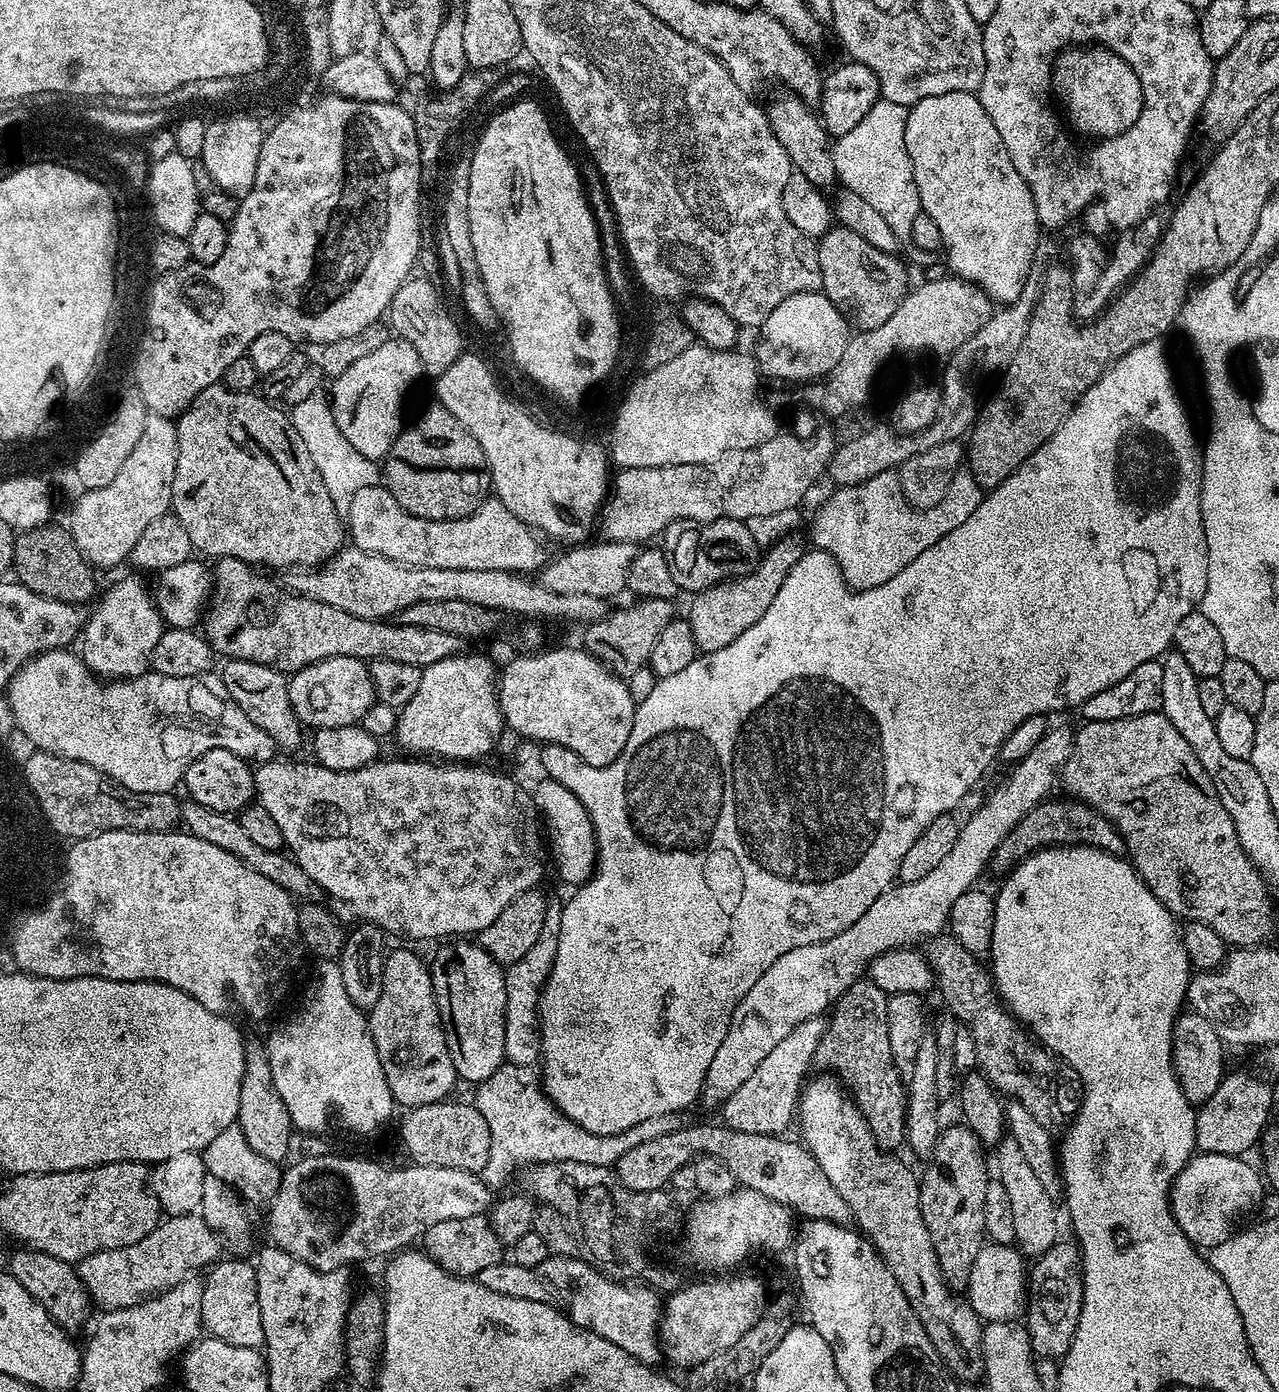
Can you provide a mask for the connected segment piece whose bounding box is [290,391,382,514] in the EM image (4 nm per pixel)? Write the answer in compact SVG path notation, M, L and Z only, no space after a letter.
M323 391L310 394L310 398L302 398L302 402L291 405L290 415L294 430L298 430L306 450L310 450L310 458L314 458L314 466L318 466L318 474L322 474L322 482L326 482L326 490L330 490L334 506L342 514L347 514L350 510L350 498L354 498L358 490L381 483L381 465L358 454L358 450L354 450L354 446L350 446L346 438L342 438L342 430L338 430L338 422L334 422L329 397Z

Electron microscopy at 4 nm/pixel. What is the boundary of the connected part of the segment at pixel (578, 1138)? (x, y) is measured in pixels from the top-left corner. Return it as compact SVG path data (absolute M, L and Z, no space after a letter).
M504 1063L488 1080L477 1085L474 1103L486 1126L490 1129L490 1156L480 1173L487 1186L498 1188L507 1182L510 1170L533 1164L549 1164L558 1161L585 1162L586 1165L613 1167L617 1159L642 1142L686 1129L695 1123L689 1109L670 1111L632 1126L618 1135L590 1134L572 1120L562 1115L543 1089L542 1076L535 1065Z

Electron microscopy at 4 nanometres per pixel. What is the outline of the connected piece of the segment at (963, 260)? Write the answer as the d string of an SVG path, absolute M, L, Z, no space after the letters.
M951 92L922 98L911 105L906 122L906 154L910 154L921 209L934 218L942 233L943 251L948 252L948 264L952 267L949 269L961 280L976 284L997 305L1014 303L1033 271L1032 259L1037 259L1042 243L1042 225L1030 186L1026 186L1022 174L1010 162L1006 142L1002 142L994 122L990 122L990 114L982 110L979 95Z

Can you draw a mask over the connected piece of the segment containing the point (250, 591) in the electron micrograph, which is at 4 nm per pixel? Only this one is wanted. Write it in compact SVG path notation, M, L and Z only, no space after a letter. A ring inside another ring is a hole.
M225 556L217 559L215 564L214 587L202 628L212 651L221 657L262 662L282 673L291 674L335 656L349 656L365 662L383 658L406 662L423 670L434 662L442 662L442 658L465 651L466 641L460 636L442 634L442 630L426 630L424 626L389 622L387 619L363 620L354 614L346 614L346 610L326 606L326 602L282 590L279 583L271 584L263 576L263 571L244 560ZM263 604L268 608L276 604L276 609L263 612L260 609ZM235 632L240 632L240 644L228 644L228 639Z

